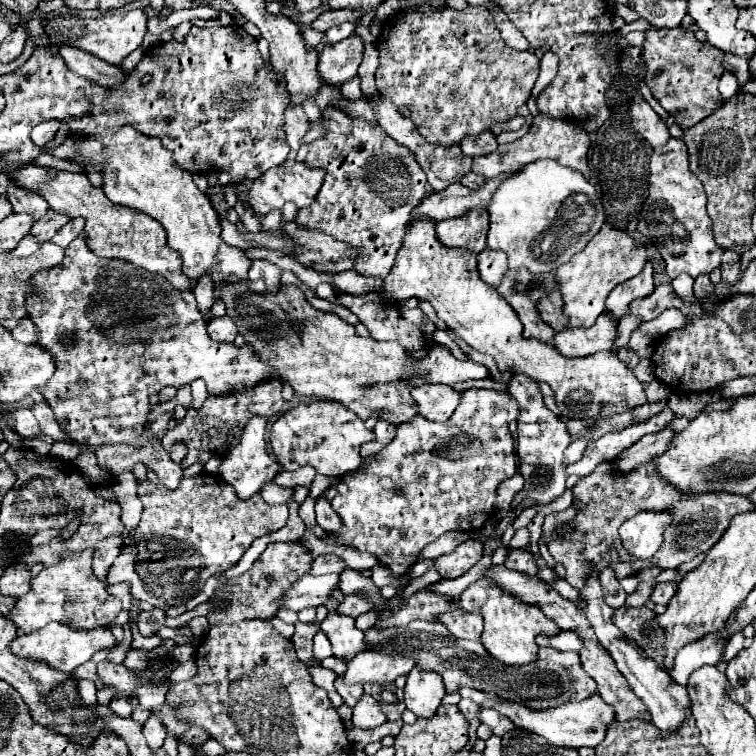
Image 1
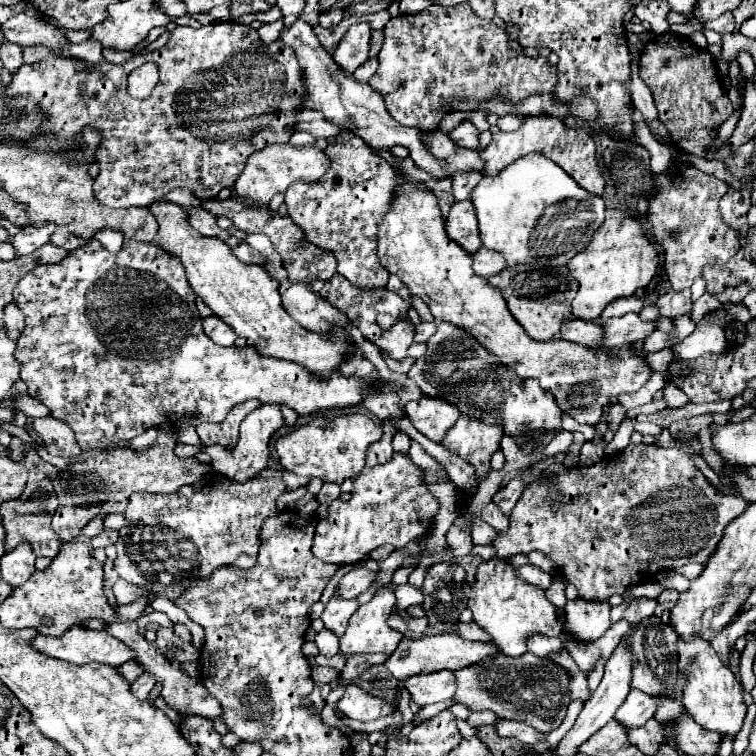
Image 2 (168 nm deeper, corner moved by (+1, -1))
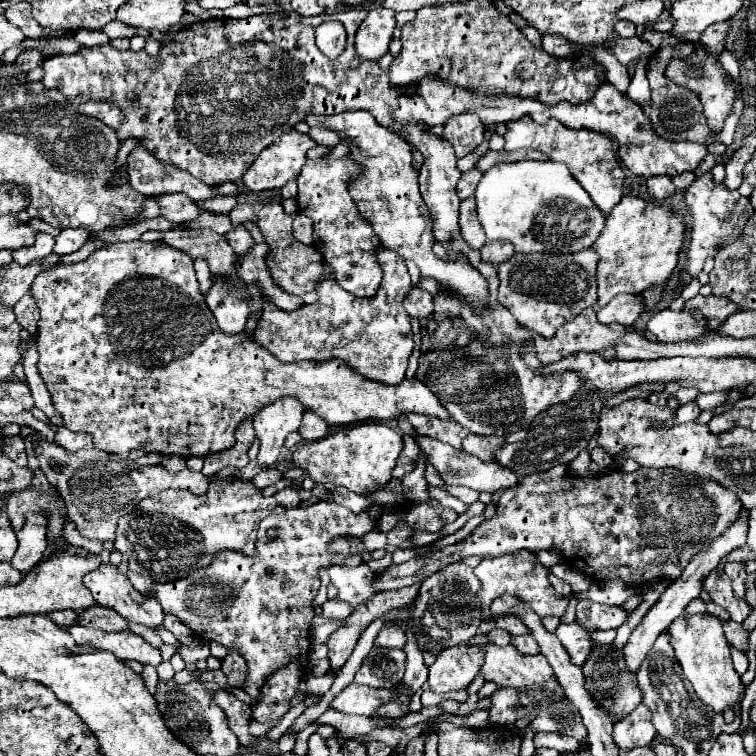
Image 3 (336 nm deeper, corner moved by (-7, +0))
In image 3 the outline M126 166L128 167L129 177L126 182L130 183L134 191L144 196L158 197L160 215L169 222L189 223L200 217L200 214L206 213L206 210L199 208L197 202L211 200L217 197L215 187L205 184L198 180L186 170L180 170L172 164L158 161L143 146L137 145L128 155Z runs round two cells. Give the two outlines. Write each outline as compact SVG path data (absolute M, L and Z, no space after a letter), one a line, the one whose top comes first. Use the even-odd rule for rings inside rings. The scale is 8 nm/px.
M137 145L128 155L126 166L128 167L129 177L126 182L130 183L134 191L144 196L161 196L173 193L186 194L188 198L192 198L196 203L203 200L211 200L217 197L215 187L205 184L202 180L198 180L186 170L180 170L172 164L158 161L143 146Z
M182 193L158 196L158 204L160 215L174 223L189 223L199 218L200 214L206 213L192 198Z

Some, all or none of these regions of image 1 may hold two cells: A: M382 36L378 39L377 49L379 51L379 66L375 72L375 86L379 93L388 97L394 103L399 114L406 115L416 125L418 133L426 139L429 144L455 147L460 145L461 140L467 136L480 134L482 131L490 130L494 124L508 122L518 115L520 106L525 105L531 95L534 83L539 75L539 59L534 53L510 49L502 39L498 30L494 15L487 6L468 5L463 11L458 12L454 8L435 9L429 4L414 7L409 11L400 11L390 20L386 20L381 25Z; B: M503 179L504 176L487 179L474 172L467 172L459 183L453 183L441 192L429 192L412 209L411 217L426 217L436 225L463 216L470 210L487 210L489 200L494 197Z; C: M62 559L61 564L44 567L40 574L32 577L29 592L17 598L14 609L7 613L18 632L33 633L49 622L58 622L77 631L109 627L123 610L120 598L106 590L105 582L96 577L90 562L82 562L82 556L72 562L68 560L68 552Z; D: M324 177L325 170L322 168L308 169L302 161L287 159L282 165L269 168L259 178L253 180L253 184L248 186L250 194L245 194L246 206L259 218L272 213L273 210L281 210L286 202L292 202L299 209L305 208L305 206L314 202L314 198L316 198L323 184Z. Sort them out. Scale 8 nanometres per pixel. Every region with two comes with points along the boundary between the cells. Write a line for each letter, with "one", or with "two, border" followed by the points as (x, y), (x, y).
A: one
B: two, border (487, 179), (477, 189), (471, 189), (459, 183)
C: one
D: one

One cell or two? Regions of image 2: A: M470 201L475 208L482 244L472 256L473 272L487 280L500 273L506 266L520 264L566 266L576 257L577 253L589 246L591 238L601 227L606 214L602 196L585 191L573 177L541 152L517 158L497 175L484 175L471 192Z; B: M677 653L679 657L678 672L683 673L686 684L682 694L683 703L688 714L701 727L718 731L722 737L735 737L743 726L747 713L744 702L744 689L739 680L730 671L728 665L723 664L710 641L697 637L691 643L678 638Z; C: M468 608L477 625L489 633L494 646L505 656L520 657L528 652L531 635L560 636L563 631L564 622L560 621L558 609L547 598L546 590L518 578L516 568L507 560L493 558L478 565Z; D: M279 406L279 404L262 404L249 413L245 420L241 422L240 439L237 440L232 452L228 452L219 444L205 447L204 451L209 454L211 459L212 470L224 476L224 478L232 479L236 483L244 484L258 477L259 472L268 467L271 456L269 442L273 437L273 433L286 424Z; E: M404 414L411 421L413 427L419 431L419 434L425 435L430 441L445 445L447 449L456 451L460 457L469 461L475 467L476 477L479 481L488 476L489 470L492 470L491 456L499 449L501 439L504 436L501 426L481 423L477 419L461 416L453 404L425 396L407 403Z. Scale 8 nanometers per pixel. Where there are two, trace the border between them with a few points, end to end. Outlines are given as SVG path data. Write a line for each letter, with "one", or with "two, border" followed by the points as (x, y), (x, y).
A: two, border (481, 246), (497, 250), (504, 257), (508, 265)
B: one
C: one
D: one
E: two, border (460, 415), (444, 434), (441, 440), (442, 443)

